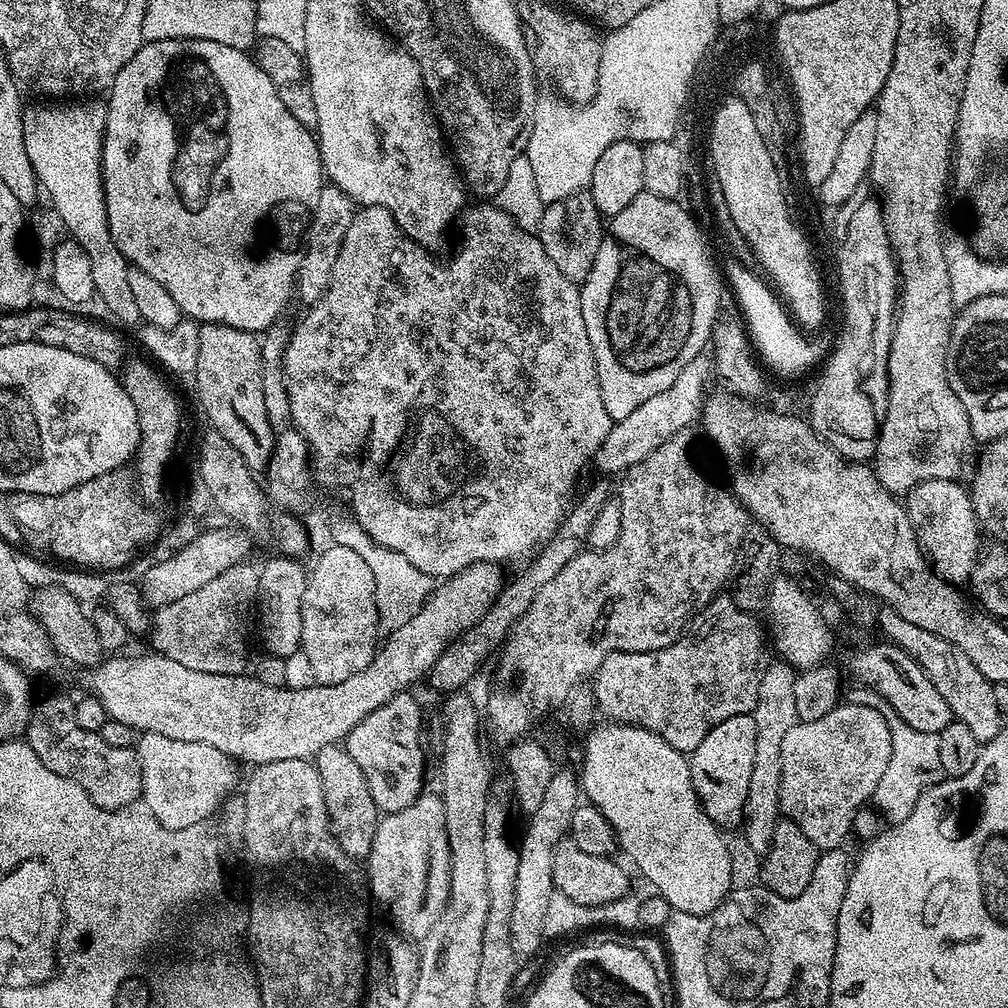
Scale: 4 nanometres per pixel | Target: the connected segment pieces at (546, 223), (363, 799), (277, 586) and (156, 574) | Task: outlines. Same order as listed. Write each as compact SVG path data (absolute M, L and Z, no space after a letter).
M577 194L567 196L545 207L538 233L546 254L550 254L550 262L566 274L566 278L577 282L588 279L590 270L594 266L594 258L598 258L600 243L604 240L605 229L600 228L602 217L594 206L591 196Z
M340 744L322 746L322 750L315 754L314 763L322 780L326 814L338 846L342 846L344 853L351 856L353 861L364 862L374 843L378 809L374 798L370 798L370 786L366 786L362 770L358 770L354 758L350 758L348 751Z
M272 554L258 571L258 616L260 612L260 636L264 639L263 651L269 656L287 657L300 650L302 638L302 594L306 579L306 568L299 559Z
M228 526L232 528L212 528L201 531L201 534L194 542L190 542L185 549L178 551L172 558L166 562L158 562L158 566L153 566L152 572L148 572L140 580L138 587L144 596L144 603L149 609L165 608L170 602L178 602L178 598L186 598L186 594L194 594L194 590L198 590L198 586L204 586L206 582L216 578L222 570L226 570L230 566L241 563L245 559L244 556L252 548L252 540L244 531L236 526Z

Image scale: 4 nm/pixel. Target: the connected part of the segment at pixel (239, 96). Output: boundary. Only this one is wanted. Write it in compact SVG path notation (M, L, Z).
M209 40L147 41L138 50L138 54L134 54L134 58L130 58L130 62L126 62L126 66L122 66L122 70L118 70L111 89L107 93L106 103L108 106L108 117L106 118L106 130L104 131L104 202L106 214L108 215L108 229L118 246L118 250L122 250L122 254L128 259L131 267L141 268L146 274L150 274L150 278L162 282L162 286L166 286L166 290L170 290L170 294L174 294L174 302L178 302L180 311L185 317L206 324L225 324L226 326L234 326L238 330L246 330L257 334L263 333L271 324L281 319L280 311L287 306L288 299L293 299L294 285L298 275L298 260L295 255L291 256L288 252L255 252L254 249L248 247L255 242L256 231L261 231L262 226L258 222L260 212L264 212L264 208L268 208L268 204L272 204L272 200L278 199L279 196L297 196L305 206L308 206L318 198L318 194L324 189L326 177L324 167L320 161L320 145L313 129L302 126L302 122L298 122L298 118L294 118L294 114L290 114L290 110L286 110L285 104L282 103L282 98L278 98L278 90L274 90L274 82L270 82L270 77L262 71L262 66L258 66L255 59L248 52L234 50L234 46L222 46L222 42L210 42Z

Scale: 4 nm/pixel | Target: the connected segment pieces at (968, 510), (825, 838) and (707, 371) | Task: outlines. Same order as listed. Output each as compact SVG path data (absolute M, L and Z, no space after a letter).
M954 479L927 480L916 484L906 494L906 507L914 534L928 563L948 583L964 586L971 581L972 571L976 568L982 529L972 506L969 489L965 485L963 488L960 483L959 479Z
M822 714L822 718L814 718L814 722L801 720L786 734L786 739L782 741L782 786L780 787L780 811L787 819L800 825L800 829L814 842L818 850L827 850L829 848L839 848L845 842L844 839L852 832L852 823L856 820L856 811L865 803L871 801L874 790L878 790L878 781L882 779L882 773L886 770L886 762L890 762L891 732L887 728L887 722L879 718L873 720L851 720L850 717L844 716L841 720L836 720L833 714Z
M704 354L698 355L684 367L678 378L674 378L674 386L670 386L670 390L662 390L662 394L654 394L654 398L642 402L638 410L626 414L626 418L615 421L610 434L602 438L602 446L596 451L595 471L610 477L615 477L616 472L624 474L636 463L642 462L648 454L658 450L658 446L666 442L676 431L691 429L693 427L691 424L701 419L708 392L706 386L713 374L711 359Z

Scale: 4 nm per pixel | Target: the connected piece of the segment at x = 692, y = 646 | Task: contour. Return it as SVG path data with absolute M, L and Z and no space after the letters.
M720 594L712 600L708 617L704 620L704 625L697 630L693 636L689 634L681 635L670 646L666 646L662 650L650 650L649 652L615 652L610 654L602 662L602 666L598 666L598 670L594 674L594 691L596 694L596 707L601 717L607 718L609 721L618 724L633 724L639 728L650 730L654 734L658 734L666 742L670 742L670 746L674 746L674 750L691 754L698 746L698 742L702 742L702 738L706 738L706 734L710 734L710 730L714 730L714 726L718 726L718 722L726 722L726 718L734 718L735 716L746 716L752 713L754 706L758 702L758 686L762 686L762 674L766 667L766 661L770 654L769 645L764 645L764 636L766 640L766 628L763 624L756 621L757 617L750 612L744 612L732 601L731 595Z

